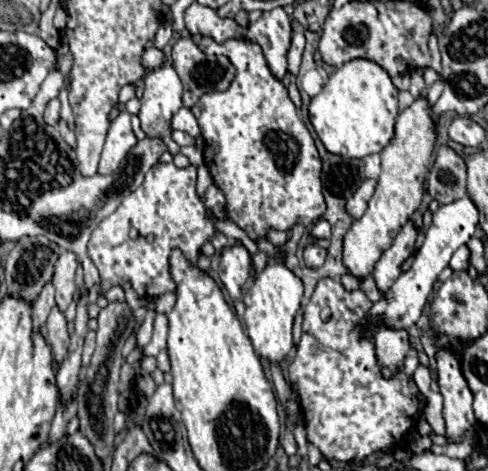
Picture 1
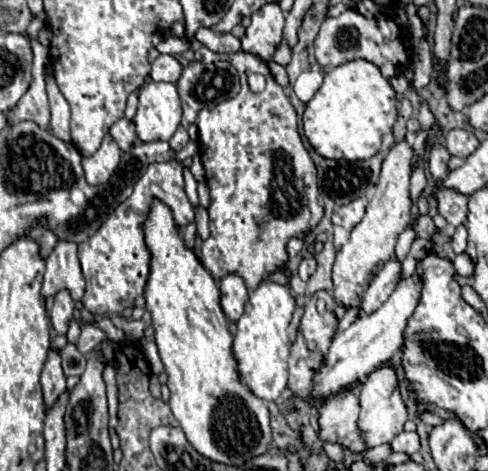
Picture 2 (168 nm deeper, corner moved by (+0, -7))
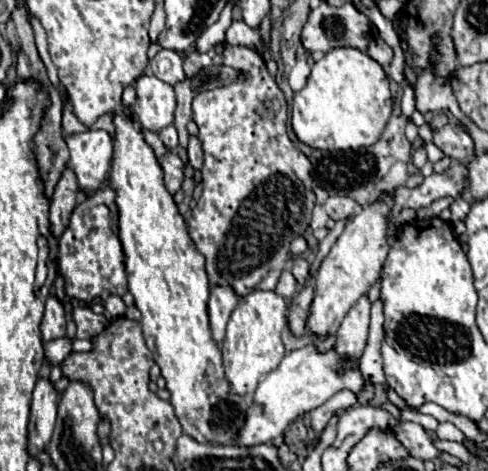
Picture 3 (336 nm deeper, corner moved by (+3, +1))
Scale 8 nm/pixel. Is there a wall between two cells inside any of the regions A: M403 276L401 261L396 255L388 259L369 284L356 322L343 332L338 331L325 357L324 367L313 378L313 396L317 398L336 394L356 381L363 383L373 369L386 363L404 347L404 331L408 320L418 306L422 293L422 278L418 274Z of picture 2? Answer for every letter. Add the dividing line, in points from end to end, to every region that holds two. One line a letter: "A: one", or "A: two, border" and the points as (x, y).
A: two, border (401, 278), (390, 295), (378, 307), (359, 316)

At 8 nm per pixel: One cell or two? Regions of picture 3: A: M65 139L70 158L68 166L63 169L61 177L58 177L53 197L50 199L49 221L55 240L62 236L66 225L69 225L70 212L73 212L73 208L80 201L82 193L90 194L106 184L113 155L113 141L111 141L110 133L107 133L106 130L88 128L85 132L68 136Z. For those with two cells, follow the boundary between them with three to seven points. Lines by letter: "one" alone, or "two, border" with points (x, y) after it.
A: two, border (69, 165), (74, 172), (81, 193)

